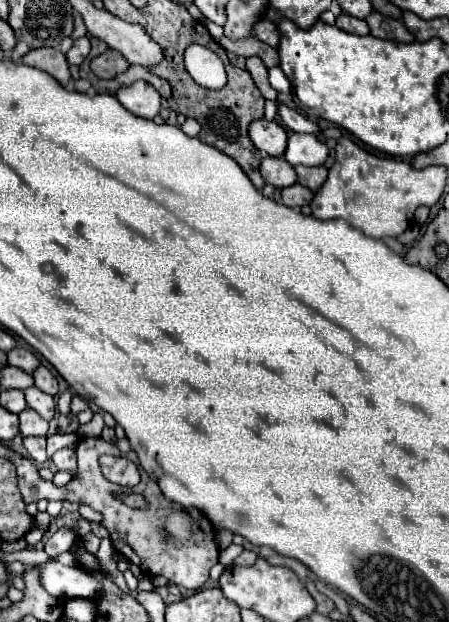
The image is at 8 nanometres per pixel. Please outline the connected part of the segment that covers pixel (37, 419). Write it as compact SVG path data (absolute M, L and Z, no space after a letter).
M24 409L24 411L20 413L20 433L22 433L24 437L28 437L28 435L46 437L46 431L48 431L48 421L42 419L36 411Z

